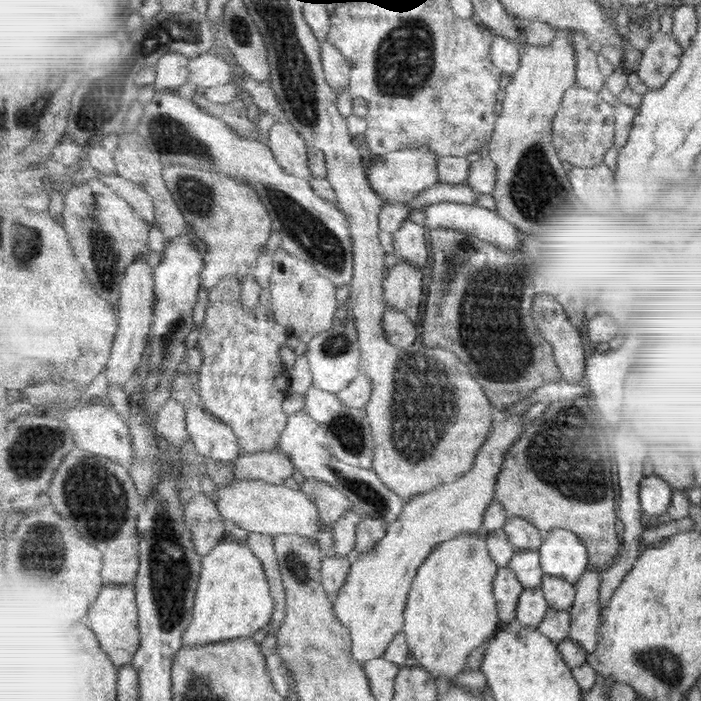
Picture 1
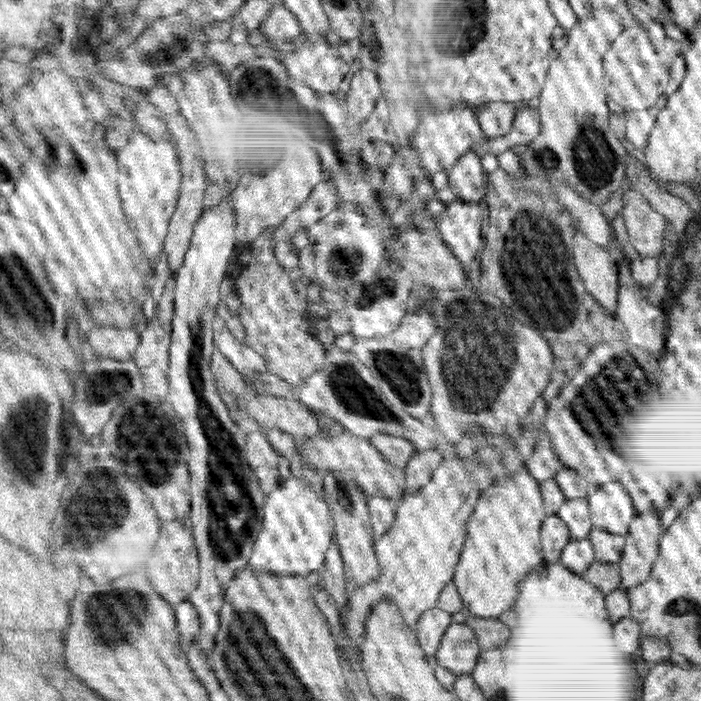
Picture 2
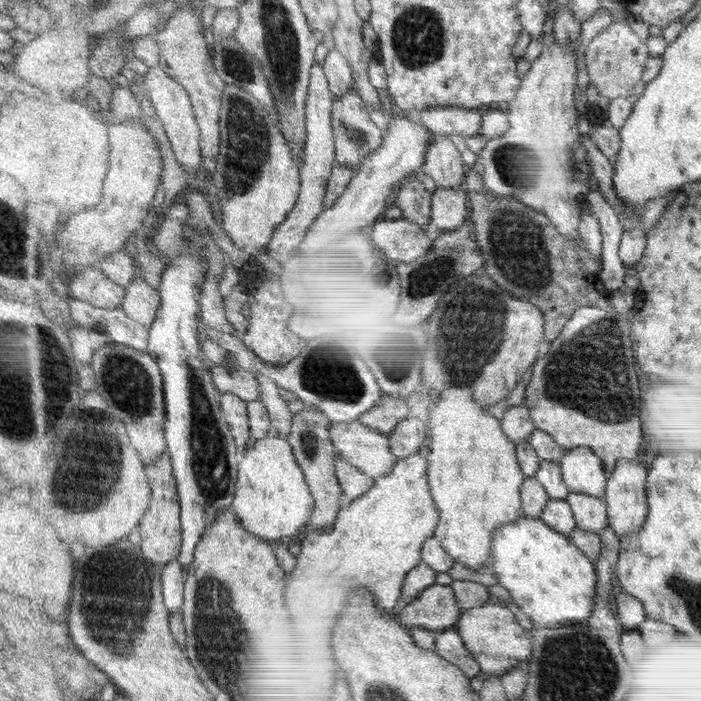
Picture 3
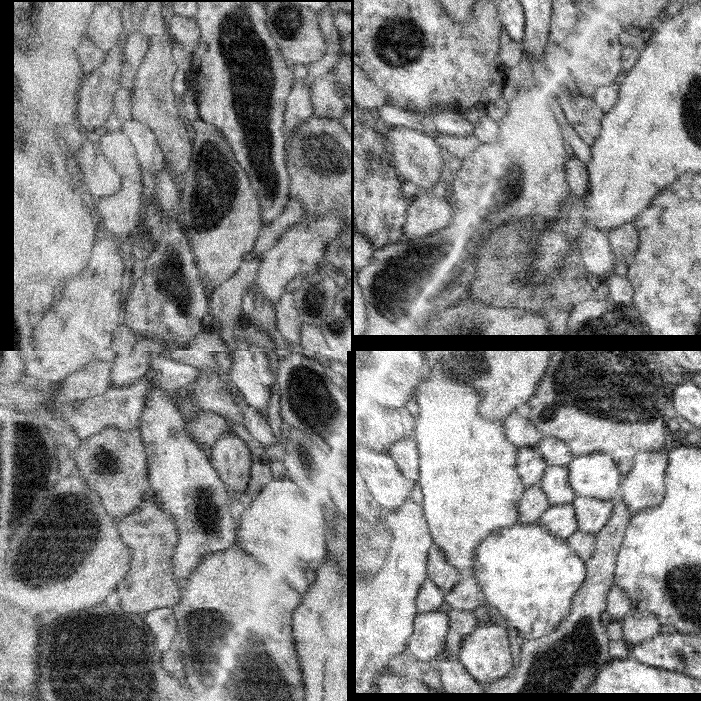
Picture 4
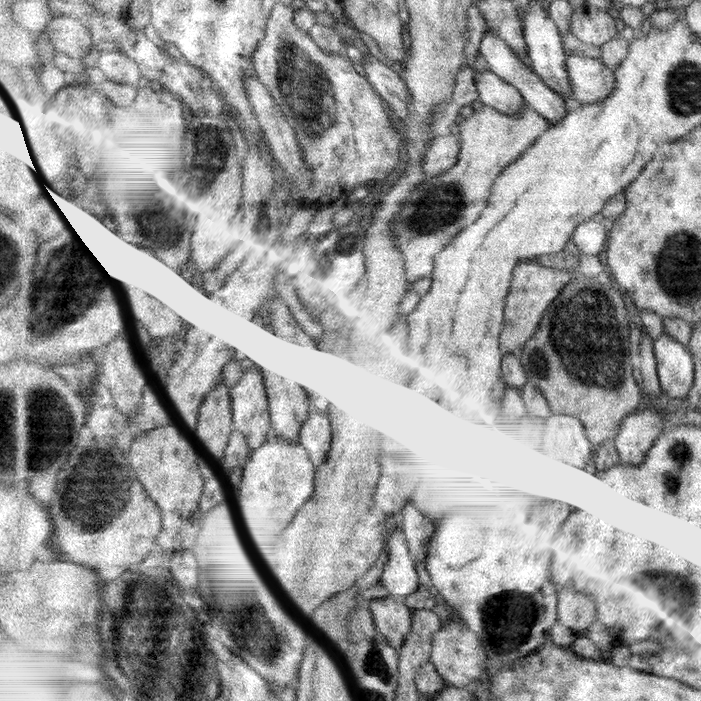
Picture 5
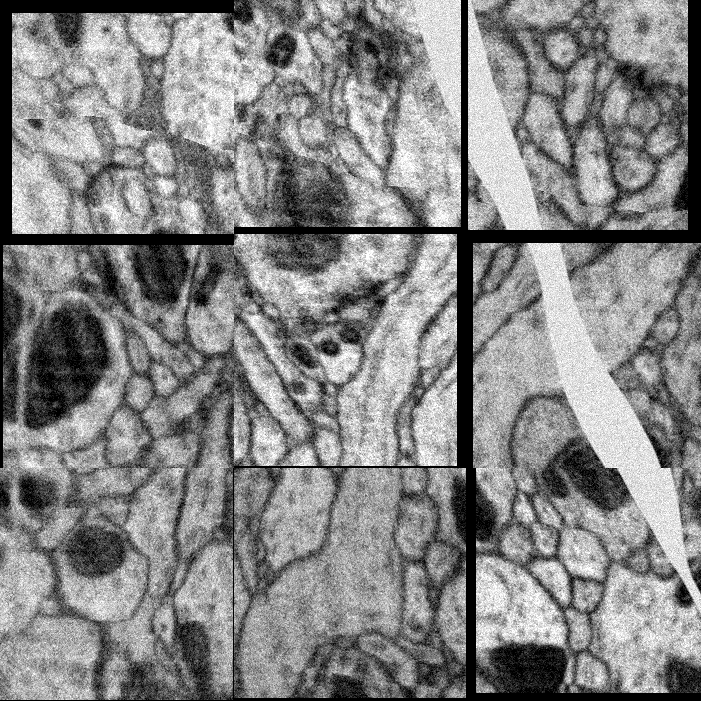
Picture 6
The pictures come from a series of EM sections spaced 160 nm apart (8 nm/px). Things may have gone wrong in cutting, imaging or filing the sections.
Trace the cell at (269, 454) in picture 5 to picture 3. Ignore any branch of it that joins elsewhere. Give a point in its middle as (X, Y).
(270, 494)

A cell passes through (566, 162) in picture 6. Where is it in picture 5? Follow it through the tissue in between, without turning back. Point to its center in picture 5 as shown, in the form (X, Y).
(501, 60)

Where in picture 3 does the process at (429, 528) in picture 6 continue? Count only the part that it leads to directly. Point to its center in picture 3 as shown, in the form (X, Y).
(367, 449)

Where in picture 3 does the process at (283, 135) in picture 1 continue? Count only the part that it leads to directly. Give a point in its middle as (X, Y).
(337, 67)

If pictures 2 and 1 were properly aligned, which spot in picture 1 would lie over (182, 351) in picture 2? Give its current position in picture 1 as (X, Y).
(138, 410)

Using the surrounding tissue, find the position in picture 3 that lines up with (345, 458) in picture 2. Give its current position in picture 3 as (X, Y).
(317, 429)

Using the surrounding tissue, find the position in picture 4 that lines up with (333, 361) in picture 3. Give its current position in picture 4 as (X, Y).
(311, 388)

